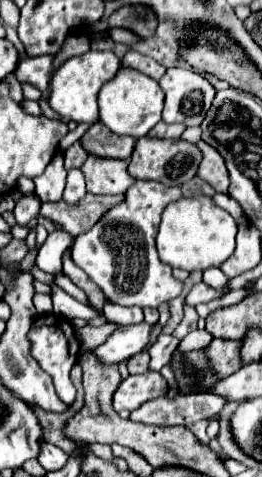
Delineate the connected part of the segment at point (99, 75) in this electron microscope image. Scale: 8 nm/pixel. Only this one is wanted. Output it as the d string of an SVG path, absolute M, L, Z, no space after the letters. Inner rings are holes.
M90 49L84 55L68 59L52 77L50 81L50 107L66 117L68 121L74 119L78 123L96 121L98 119L98 91L104 83L108 83L116 71L120 69L120 59L112 51L94 51Z

